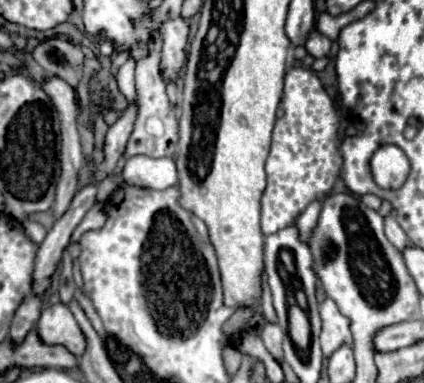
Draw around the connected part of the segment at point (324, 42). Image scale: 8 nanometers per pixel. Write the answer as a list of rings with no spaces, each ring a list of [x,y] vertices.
[[[312,31],[312,33],[310,33],[310,39],[306,41],[304,47],[308,49],[308,53],[310,53],[312,57],[320,59],[320,57],[330,57],[330,45],[332,45],[332,41],[330,41],[328,37],[320,35],[318,31]]]

